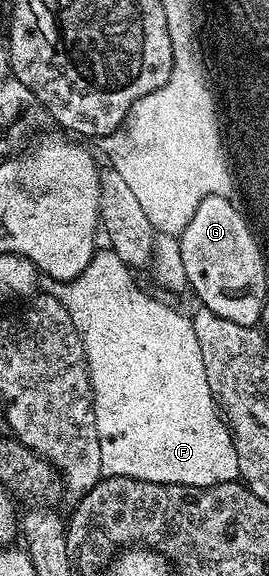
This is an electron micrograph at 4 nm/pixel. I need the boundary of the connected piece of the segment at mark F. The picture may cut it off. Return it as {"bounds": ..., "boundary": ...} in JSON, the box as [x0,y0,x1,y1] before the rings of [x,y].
{"bounds":[45,247,239,487],"boundary":[[[110,247],[100,248],[79,275],[71,281],[48,280],[45,285],[46,292],[56,297],[69,311],[69,319],[73,319],[73,327],[83,338],[83,350],[87,356],[87,370],[91,376],[91,394],[95,396],[95,422],[97,423],[97,435],[101,443],[101,467],[103,477],[132,477],[142,481],[153,483],[165,483],[166,485],[192,485],[193,487],[209,487],[217,483],[229,483],[239,481],[239,460],[235,444],[231,438],[231,430],[223,420],[216,404],[215,397],[209,391],[209,379],[205,379],[205,363],[201,363],[201,347],[197,347],[197,335],[193,335],[190,316],[185,312],[178,313],[171,305],[150,297],[141,286],[135,282],[136,275],[131,266],[122,261]]]}

